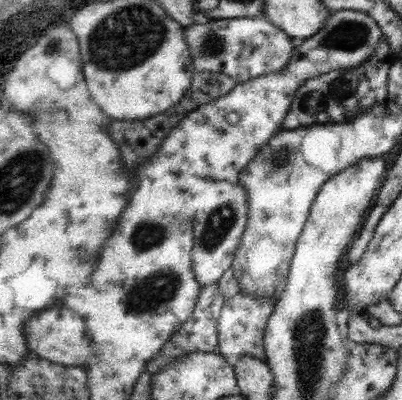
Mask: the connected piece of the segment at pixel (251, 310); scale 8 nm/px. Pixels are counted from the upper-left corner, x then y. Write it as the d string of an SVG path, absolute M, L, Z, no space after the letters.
M239 292L232 298L228 298L221 309L220 317L218 318L217 330L218 330L218 345L217 352L223 356L231 359L232 357L240 357L241 355L251 355L265 362L264 353L264 330L270 315L272 315L273 307L277 299L278 293L275 293L275 297L251 297L245 293Z

